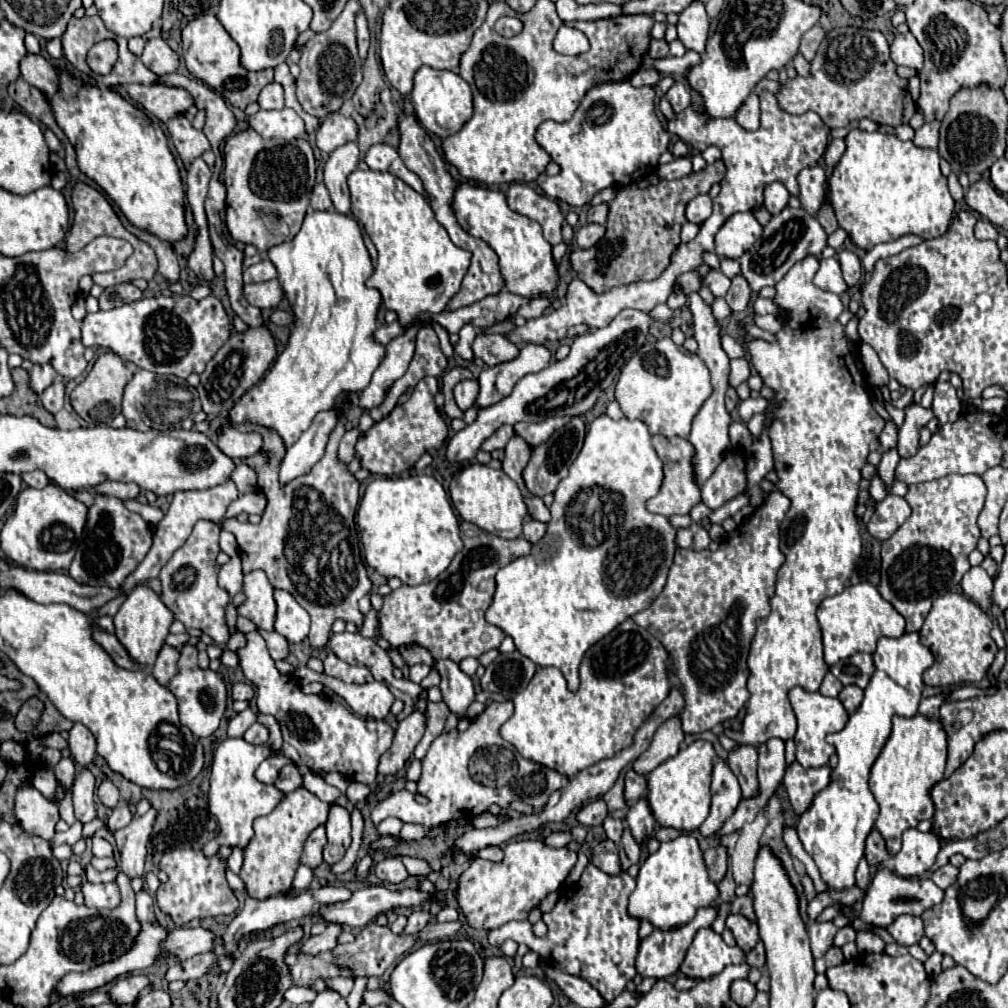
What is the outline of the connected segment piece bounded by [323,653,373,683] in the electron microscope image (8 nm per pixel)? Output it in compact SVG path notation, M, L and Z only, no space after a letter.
M333 653L327 655L323 665L325 665L327 675L341 679L343 683L369 683L369 681L373 681L367 667L353 667L353 665L337 659Z

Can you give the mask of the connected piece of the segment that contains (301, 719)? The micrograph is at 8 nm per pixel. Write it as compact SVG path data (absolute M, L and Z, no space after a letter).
M247 633L247 645L237 651L245 677L257 689L259 713L273 715L283 733L283 755L295 765L309 767L317 775L321 771L337 771L357 783L373 783L377 777L379 757L391 747L393 727L385 721L365 719L351 713L345 705L323 695L305 695L295 677L281 675L267 653L267 645L259 633Z

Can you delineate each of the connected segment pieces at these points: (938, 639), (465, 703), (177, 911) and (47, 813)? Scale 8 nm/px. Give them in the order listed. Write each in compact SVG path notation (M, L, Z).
M945 593L943 597L939 597L919 631L923 645L927 645L935 657L933 667L923 673L925 685L949 689L961 681L981 681L987 675L989 665L993 663L997 653L997 645L991 637L991 627L991 617L963 593Z
M441 659L437 661L435 669L441 673L441 695L451 713L455 713L459 719L465 719L467 707L475 701L475 687L469 675L465 675L455 661Z
M221 847L215 857L207 859L203 851L197 851L197 849L165 851L159 861L159 869L169 875L169 881L165 885L159 885L159 891L157 891L159 909L171 915L171 919L177 925L187 925L193 919L233 915L239 903L225 879L225 859L229 857L229 853L231 853L229 847Z
M19 787L15 795L15 815L21 827L37 837L51 839L55 835L55 823L59 821L57 803L47 801L35 787Z

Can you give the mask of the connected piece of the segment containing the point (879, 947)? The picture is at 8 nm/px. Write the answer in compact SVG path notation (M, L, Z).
M859 931L855 945L857 945L859 953L881 953L885 949L883 939L875 933L869 933L869 931Z

